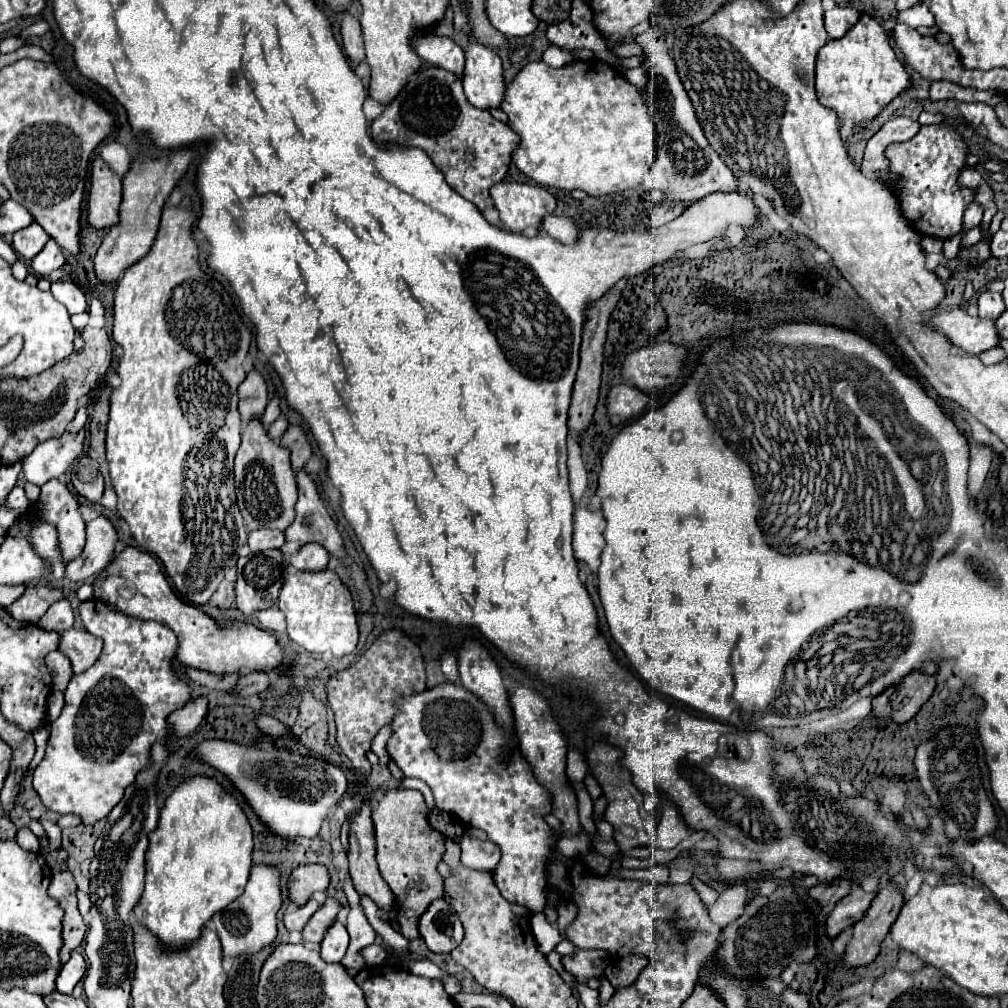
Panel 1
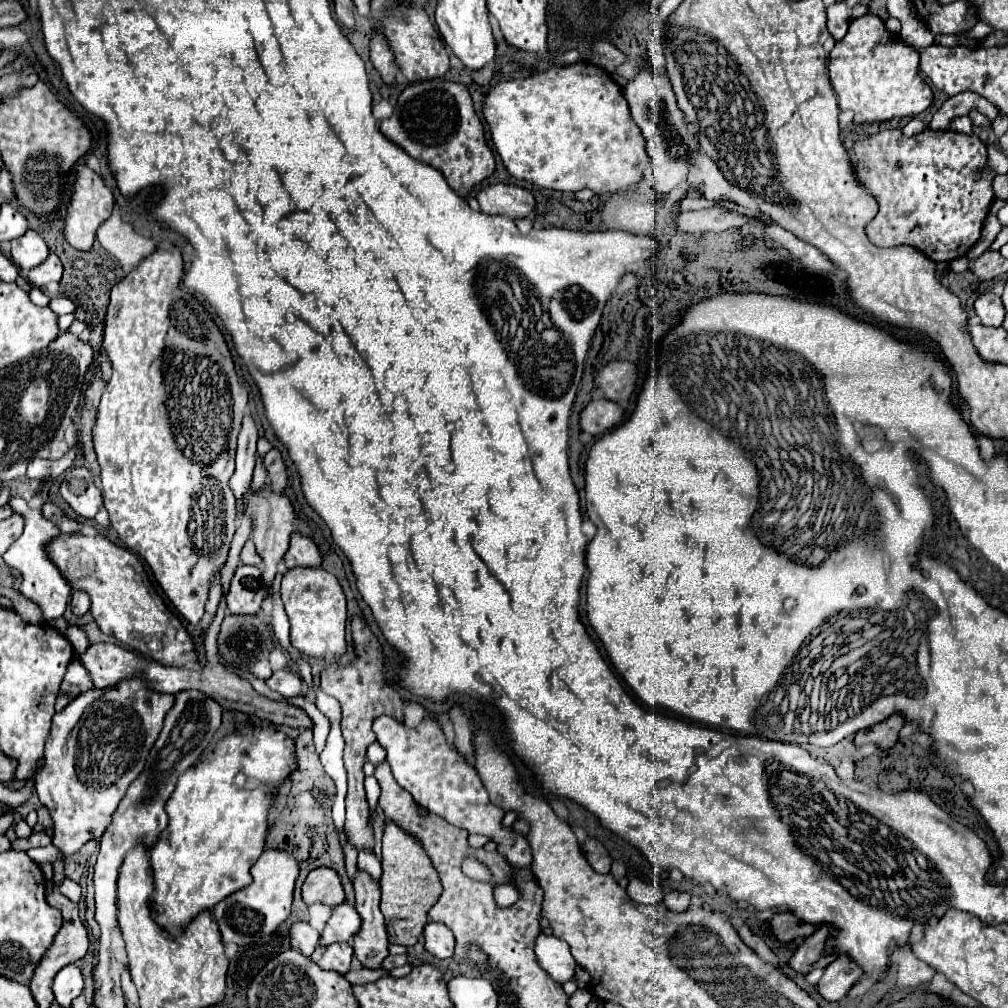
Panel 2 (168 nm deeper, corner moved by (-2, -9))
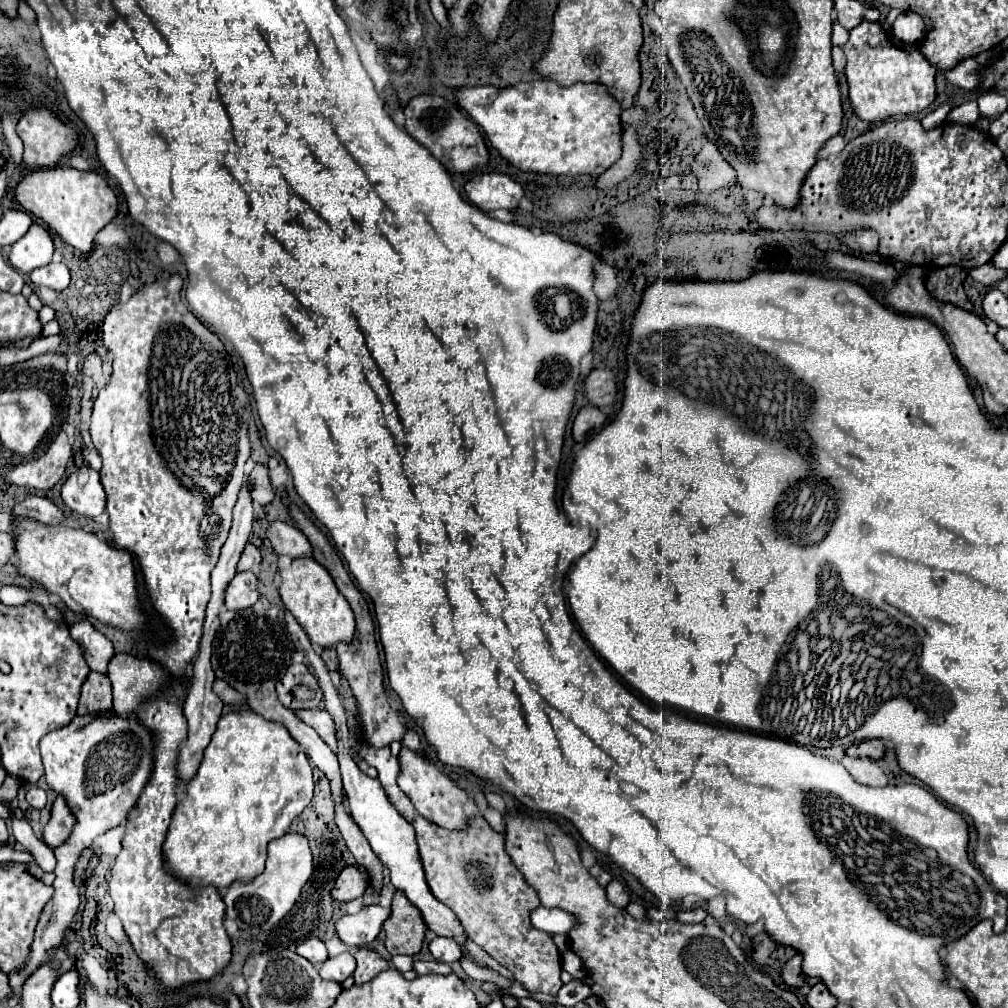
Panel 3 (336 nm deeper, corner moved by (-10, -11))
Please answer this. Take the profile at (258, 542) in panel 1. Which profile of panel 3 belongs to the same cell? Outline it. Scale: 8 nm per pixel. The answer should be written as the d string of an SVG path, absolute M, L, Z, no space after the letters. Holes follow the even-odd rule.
M246 544L246 548L244 548L244 552L242 552L242 556L240 556L240 560L238 560L238 572L242 572L242 570L250 570L254 564L258 566L260 564L260 550L254 546L254 544Z

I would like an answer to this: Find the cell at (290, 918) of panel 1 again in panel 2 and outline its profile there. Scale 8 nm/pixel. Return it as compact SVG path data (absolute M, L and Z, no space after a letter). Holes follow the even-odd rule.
M296 922L290 928L290 944L292 948L300 950L304 956L310 956L318 946L320 932L312 928L308 922Z

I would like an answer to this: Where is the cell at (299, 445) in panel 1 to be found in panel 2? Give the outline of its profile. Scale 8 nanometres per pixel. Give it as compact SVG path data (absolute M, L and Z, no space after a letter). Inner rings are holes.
M272 448L266 456L264 456L264 464L268 470L268 476L272 480L272 490L274 492L284 492L286 484L288 484L288 474L286 474L286 464L284 458L280 454L280 450Z

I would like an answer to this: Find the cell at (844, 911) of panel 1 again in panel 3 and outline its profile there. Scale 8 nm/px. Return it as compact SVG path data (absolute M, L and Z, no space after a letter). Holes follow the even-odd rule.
M800 956L790 958L784 966L782 966L782 984L788 988L802 988L804 986L804 976L800 974Z

